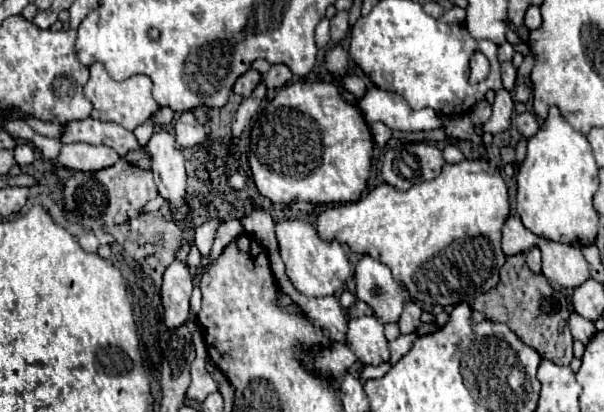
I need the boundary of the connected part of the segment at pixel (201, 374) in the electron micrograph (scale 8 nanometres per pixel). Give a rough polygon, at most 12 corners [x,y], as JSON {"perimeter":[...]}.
{"perimeter":[[190,315],[186,325],[192,333],[196,359],[192,363],[194,387],[208,387],[214,393],[218,385],[206,371],[206,345]]}

